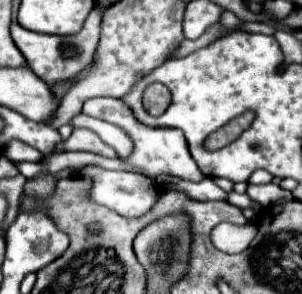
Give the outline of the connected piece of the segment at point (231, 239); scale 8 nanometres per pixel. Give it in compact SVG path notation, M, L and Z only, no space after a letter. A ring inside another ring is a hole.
M249 220L243 226L221 222L219 226L213 228L211 242L221 252L237 254L237 252L243 252L251 244L251 240L255 238L255 234L257 234L257 224L253 220Z

